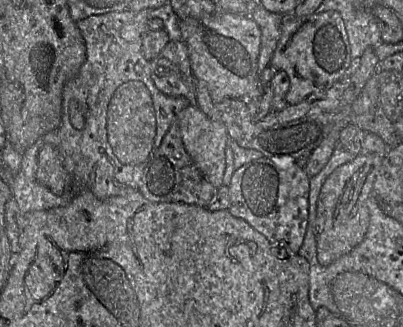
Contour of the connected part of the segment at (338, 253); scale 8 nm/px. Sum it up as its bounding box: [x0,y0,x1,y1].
[316,153,383,265]

